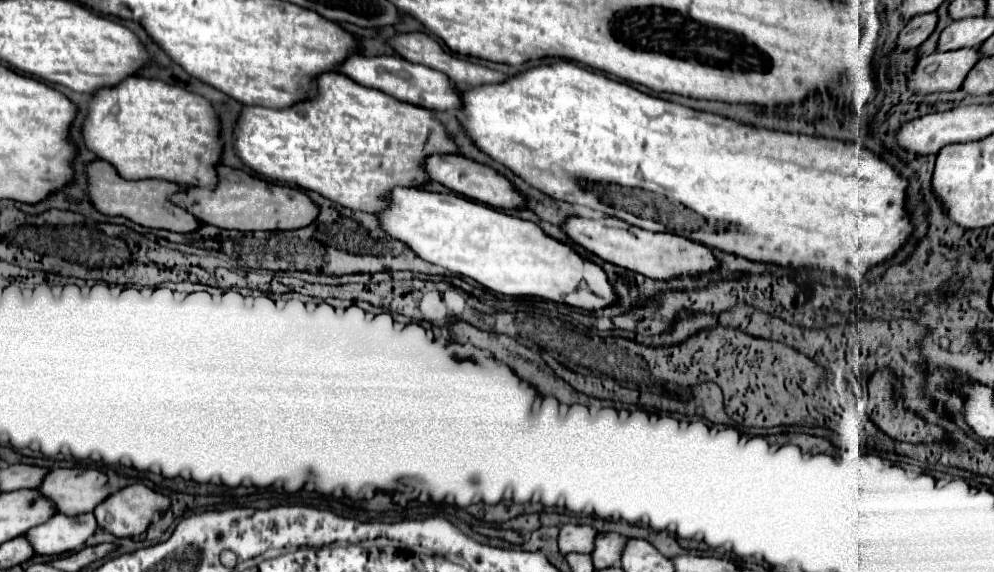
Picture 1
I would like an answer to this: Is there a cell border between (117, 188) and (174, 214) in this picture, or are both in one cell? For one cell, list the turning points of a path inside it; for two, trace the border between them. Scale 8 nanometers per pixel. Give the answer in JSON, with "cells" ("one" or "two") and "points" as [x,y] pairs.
{"cells":"one","points":[[142,202]]}

